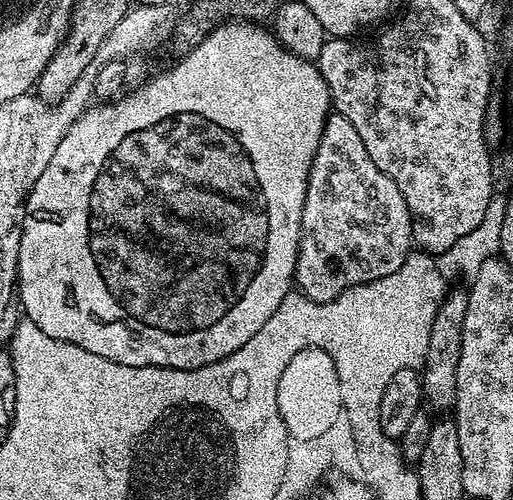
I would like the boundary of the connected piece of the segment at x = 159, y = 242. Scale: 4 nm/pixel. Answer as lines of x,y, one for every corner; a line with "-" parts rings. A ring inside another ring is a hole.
231,21
222,23
196,49
192,49
186,55
177,60
175,67
167,69
163,75
158,75
155,79
147,81
143,87
138,87
134,92
123,94
120,101
111,102
109,105
91,106
79,119
68,129
68,133
56,145
56,153
52,153
52,161
48,161
48,169
36,181
36,185
26,196
26,205
22,216
22,236
20,237
20,253
18,254
18,285
16,288
16,299
24,312
25,318
48,333
48,337
56,337
56,341
68,341
72,345
80,345
80,349
88,349
88,353
97,353
99,357
104,357
108,361
116,361
120,365
129,367
171,367
172,369
200,369
204,365
219,363
224,357
236,353
240,345
248,345
256,333
264,326
264,321
280,309
280,301
284,301
286,295
291,294
295,286
294,270
298,260
298,242
300,241
300,221
302,220
302,210
304,209
304,197
308,189
308,177
312,169
312,161
316,157
316,149
320,145
320,137
324,133
326,118
332,114
332,104
328,85
324,77
318,71
317,66
309,59
302,59
299,55
293,55
291,51
280,40
273,30
256,23
245,21

